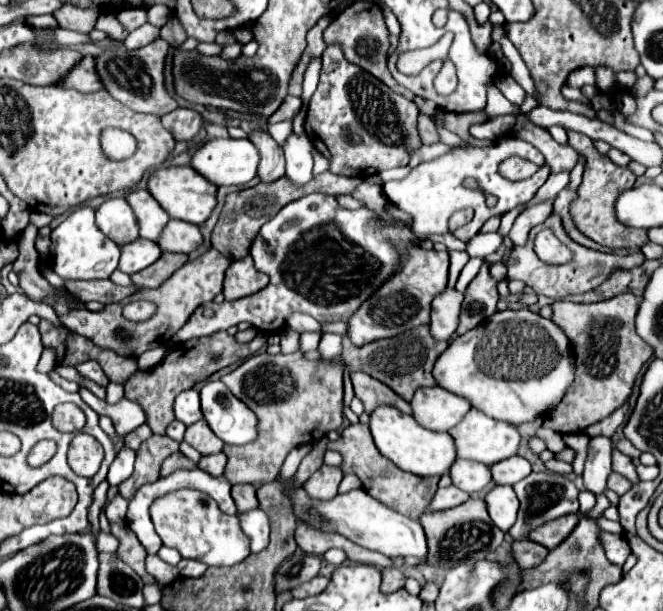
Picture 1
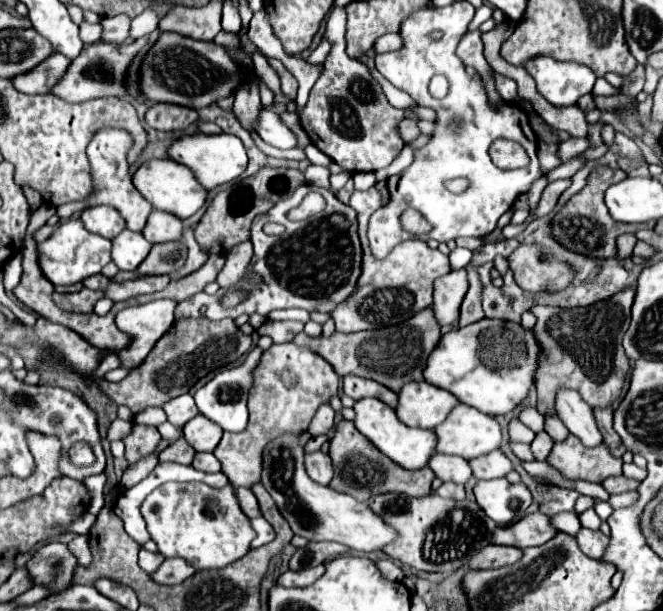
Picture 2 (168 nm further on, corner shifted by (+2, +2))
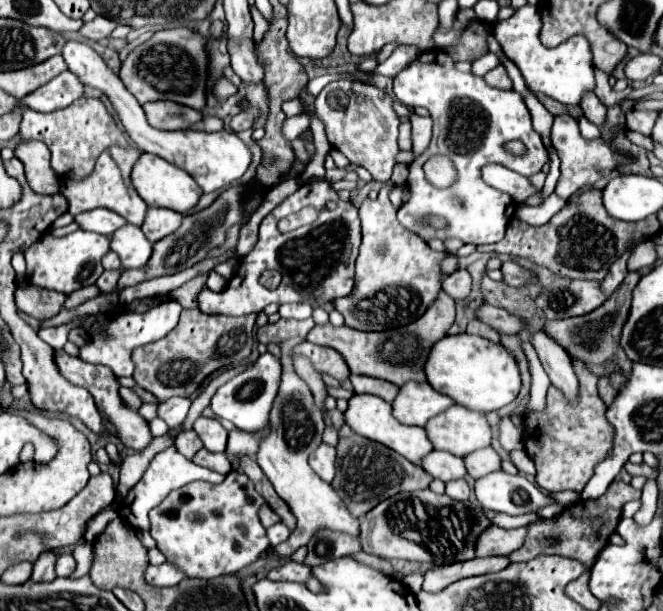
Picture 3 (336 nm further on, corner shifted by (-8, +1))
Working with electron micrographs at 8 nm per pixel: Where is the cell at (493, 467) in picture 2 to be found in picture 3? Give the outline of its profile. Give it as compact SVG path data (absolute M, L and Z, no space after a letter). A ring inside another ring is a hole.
M486 446L486 448L474 450L472 454L466 454L464 464L466 464L466 472L472 478L482 478L500 468L500 456L494 452L494 448Z

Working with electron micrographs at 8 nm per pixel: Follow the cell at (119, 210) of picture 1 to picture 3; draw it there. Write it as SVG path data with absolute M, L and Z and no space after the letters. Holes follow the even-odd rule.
M96 208L96 210L88 210L82 212L74 218L74 222L78 222L78 226L82 230L88 232L96 232L96 234L104 234L104 236L112 236L120 226L124 226L124 218L120 218L116 212L112 210L104 210L104 208Z

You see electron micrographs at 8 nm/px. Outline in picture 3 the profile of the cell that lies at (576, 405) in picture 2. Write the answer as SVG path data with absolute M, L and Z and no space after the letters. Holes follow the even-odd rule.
M534 330L530 334L530 342L538 352L538 358L550 378L550 382L564 392L564 396L572 402L578 396L578 378L572 370L572 360L568 352L550 338L544 330Z

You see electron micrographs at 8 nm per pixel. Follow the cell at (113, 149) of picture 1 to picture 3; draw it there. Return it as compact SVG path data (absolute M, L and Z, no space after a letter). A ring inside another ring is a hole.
M110 146L108 150L104 150L92 170L90 176L82 178L82 180L62 180L60 182L60 194L66 196L68 200L68 212L72 216L86 212L86 210L94 210L94 208L108 208L116 214L120 214L126 222L140 226L140 222L144 220L146 214L146 202L140 200L140 196L136 194L136 190L130 186L130 170L134 166L134 162L138 160L140 152L134 146Z

